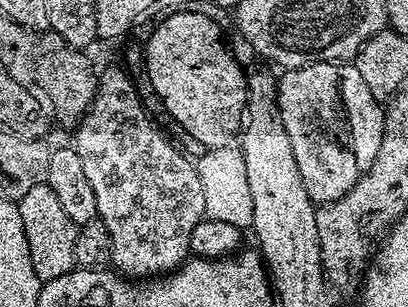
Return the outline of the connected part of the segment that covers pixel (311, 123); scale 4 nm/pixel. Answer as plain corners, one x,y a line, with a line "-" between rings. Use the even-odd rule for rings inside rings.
342,61
340,63
309,63
306,67
295,67
286,70
282,75
285,76
280,76
277,84
276,110
283,121
283,129
287,129
287,137
291,137
291,153
295,153
295,165
299,169
299,177
303,177
303,185
314,204
330,203
339,197
343,197
343,193
347,193
364,175
369,174
369,167
379,153
379,145
383,137
385,107
382,104
377,104
380,103
378,96
373,95
371,89
367,89
367,84
363,82
363,77
359,77
359,69
349,61

